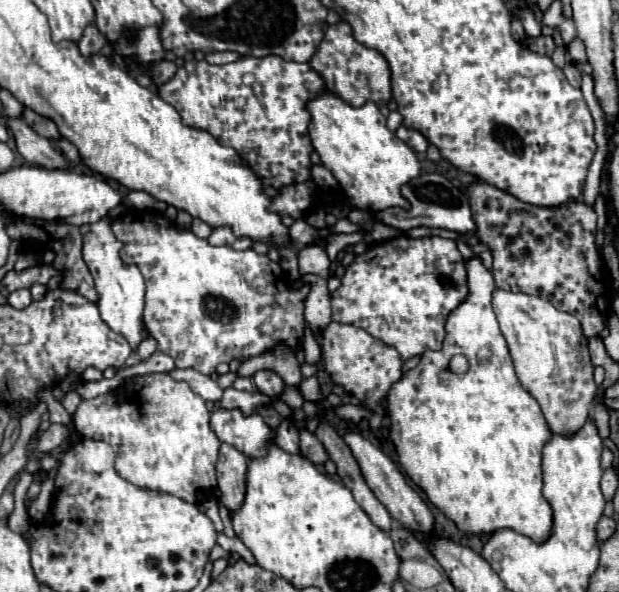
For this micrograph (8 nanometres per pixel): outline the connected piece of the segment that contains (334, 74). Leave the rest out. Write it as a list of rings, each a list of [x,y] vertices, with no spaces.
[[[339,22],[327,28],[325,38],[311,60],[311,66],[319,70],[319,74],[323,74],[327,90],[353,108],[359,108],[365,102],[375,102],[377,106],[383,106],[391,100],[391,70],[387,60],[381,52],[361,46],[353,38],[353,30],[347,22]]]

